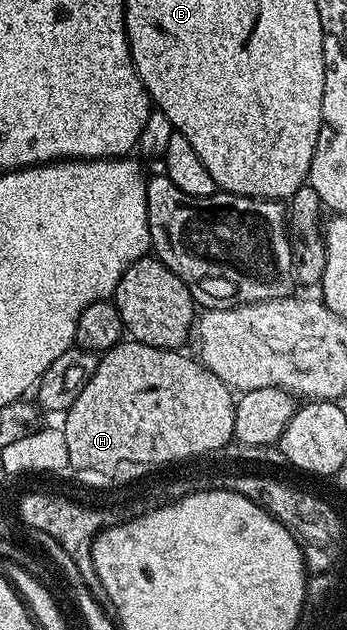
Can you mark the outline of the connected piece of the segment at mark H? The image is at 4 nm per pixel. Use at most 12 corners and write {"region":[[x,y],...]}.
{"region":[[123,339],[60,425],[72,467],[222,449],[235,394]]}

